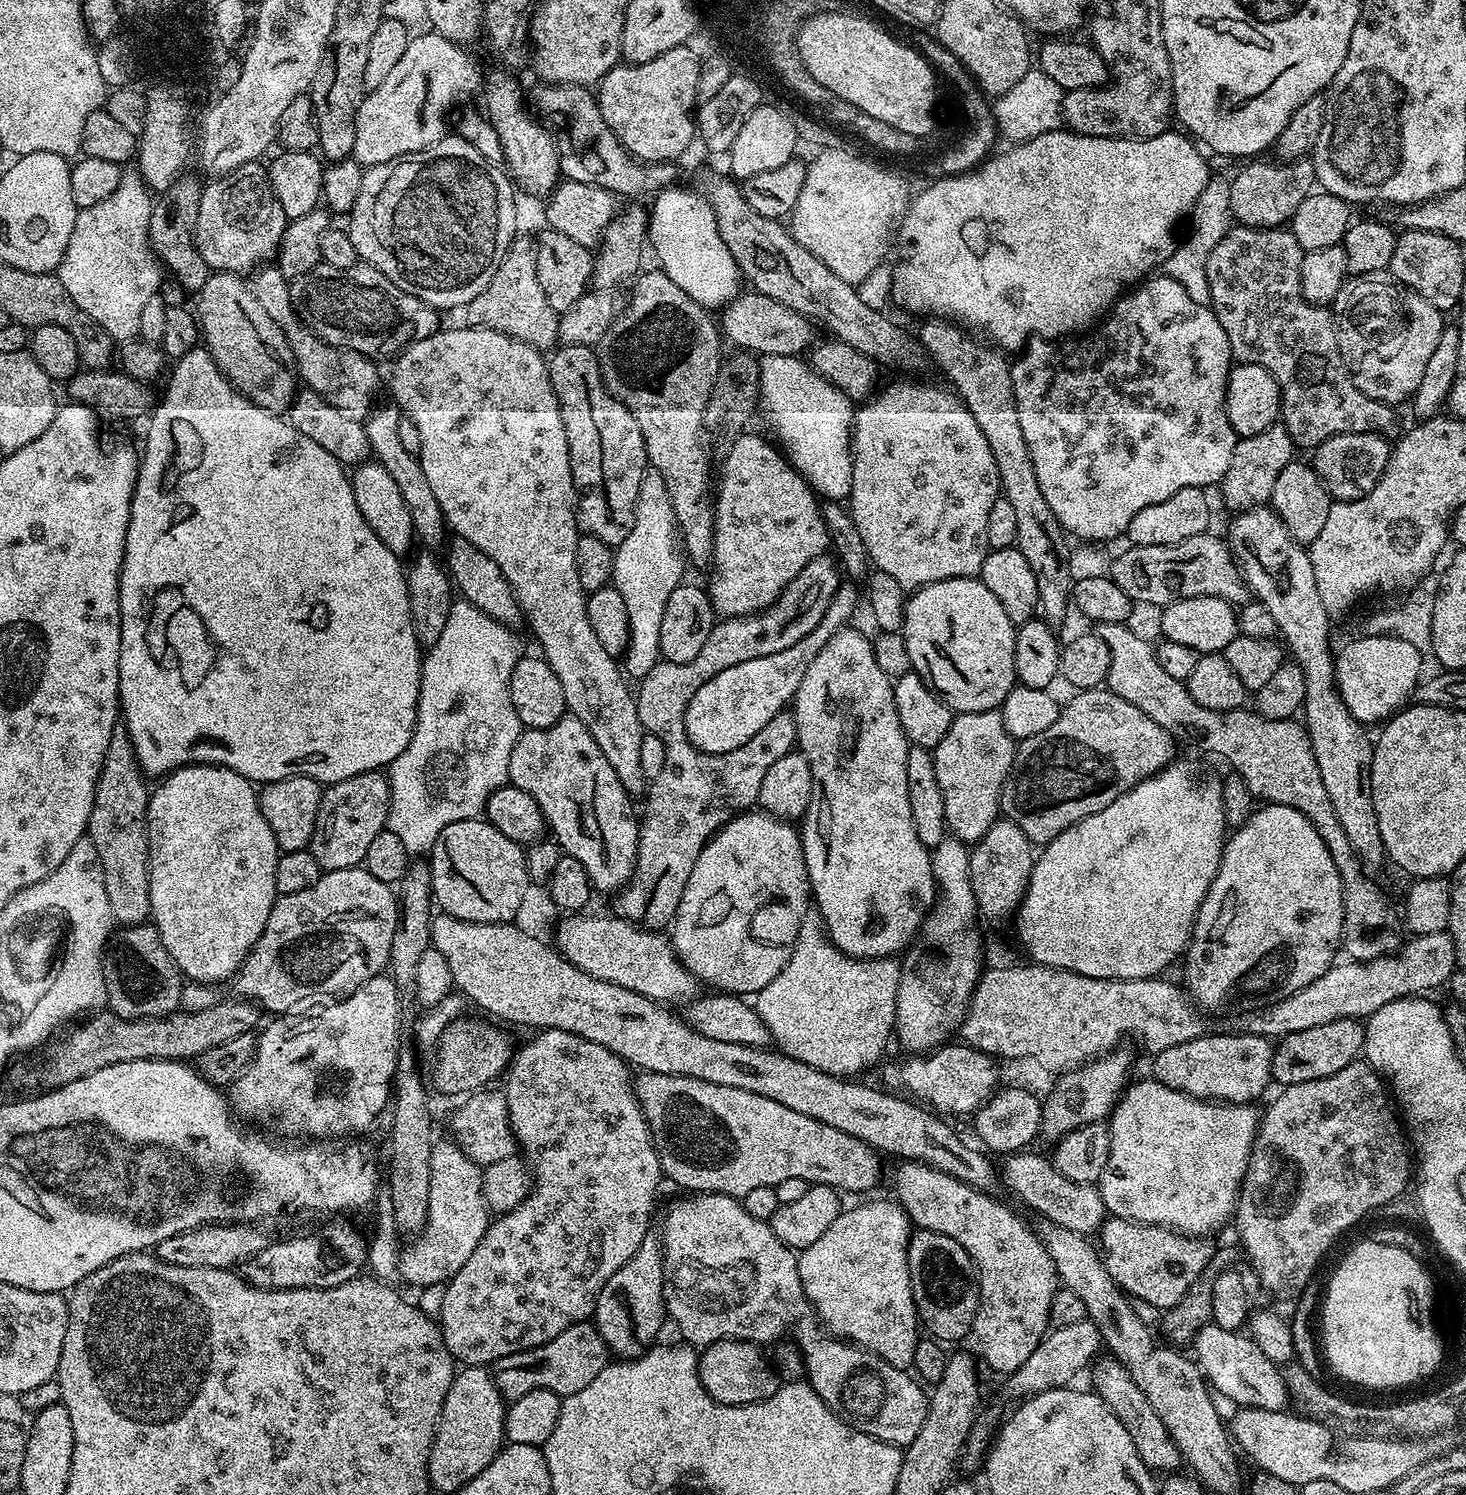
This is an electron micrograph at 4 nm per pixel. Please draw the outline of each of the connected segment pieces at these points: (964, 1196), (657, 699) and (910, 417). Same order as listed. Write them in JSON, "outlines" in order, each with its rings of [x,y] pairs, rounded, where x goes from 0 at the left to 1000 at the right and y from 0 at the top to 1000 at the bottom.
{"outlines":[[[[614,777],[612,778],[611,785],[608,787],[608,795],[611,802],[617,807],[617,811],[619,813],[620,817],[626,822],[631,821],[635,824],[640,825],[645,825],[648,828],[651,828],[651,831],[653,831],[653,833],[656,833],[659,836],[659,839],[662,839],[662,841],[666,847],[666,854],[668,856],[668,870],[667,871],[667,876],[666,881],[663,885],[662,893],[666,894],[666,902],[668,909],[671,910],[679,918],[685,918],[684,919],[690,919],[692,916],[694,916],[694,914],[697,914],[697,911],[700,911],[700,908],[703,908],[703,906],[705,906],[705,903],[708,903],[708,898],[711,898],[714,892],[716,890],[716,886],[715,880],[716,879],[716,874],[718,869],[722,861],[722,854],[720,847],[716,841],[716,839],[714,836],[714,833],[709,830],[709,826],[706,823],[704,824],[698,819],[698,816],[690,808],[687,808],[682,803],[679,803],[679,799],[673,797],[668,797],[664,793],[662,793],[659,791],[656,791],[653,788],[651,788],[648,785],[645,785],[639,781],[635,781],[634,779],[626,779],[624,777]]],[[[563,371],[550,376],[547,379],[547,384],[542,387],[538,393],[533,396],[529,404],[521,407],[520,410],[515,412],[497,412],[489,414],[486,418],[484,425],[482,426],[482,430],[479,435],[474,439],[471,443],[457,443],[451,441],[450,443],[443,448],[436,456],[437,461],[433,461],[434,474],[437,484],[440,490],[447,492],[454,499],[454,510],[452,512],[452,518],[446,520],[441,525],[441,533],[442,536],[439,538],[439,546],[436,549],[437,560],[434,569],[434,581],[431,583],[431,588],[426,591],[422,597],[423,607],[422,612],[430,618],[435,618],[440,622],[453,622],[458,619],[462,609],[462,603],[465,603],[465,595],[468,595],[468,590],[471,587],[471,582],[473,582],[473,577],[476,571],[483,565],[483,563],[497,551],[501,546],[510,543],[517,536],[520,522],[525,517],[525,512],[533,507],[538,503],[544,500],[543,496],[543,482],[540,476],[531,476],[509,499],[503,499],[495,504],[484,504],[477,503],[471,496],[467,488],[468,480],[468,472],[473,464],[476,464],[476,459],[482,459],[487,451],[492,448],[498,448],[498,445],[503,445],[503,443],[512,443],[512,440],[520,440],[523,437],[531,437],[531,435],[536,435],[536,432],[542,432],[561,416],[561,411],[569,403],[569,397],[574,393],[574,381],[567,371]]],[[[611,254],[602,260],[603,258],[594,267],[587,270],[583,274],[581,280],[581,327],[578,336],[583,346],[583,352],[585,352],[585,358],[588,360],[588,363],[591,363],[594,379],[597,382],[607,384],[607,387],[611,387],[613,392],[618,395],[630,393],[633,391],[648,387],[668,386],[670,376],[675,369],[673,360],[673,349],[675,346],[675,338],[678,338],[678,336],[683,332],[682,315],[678,309],[678,304],[675,304],[675,296],[673,296],[673,290],[670,290],[667,282],[664,282],[664,277],[662,277],[657,268],[646,259],[644,260],[638,257],[627,257],[625,254]]]]}

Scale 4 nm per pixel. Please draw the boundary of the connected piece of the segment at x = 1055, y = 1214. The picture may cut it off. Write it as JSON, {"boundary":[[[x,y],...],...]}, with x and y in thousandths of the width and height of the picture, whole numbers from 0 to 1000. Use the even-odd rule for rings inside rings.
{"boundary":[[[704,770],[692,771],[686,775],[688,777],[686,777],[685,781],[683,779],[684,794],[686,792],[694,802],[699,803],[707,811],[707,814],[714,815],[718,819],[722,819],[722,821],[740,825],[747,825],[754,815],[753,805],[752,804],[752,799],[750,794],[748,792],[736,792],[735,791],[730,791],[727,788],[724,788],[724,785],[722,785],[722,783],[719,781],[714,773],[709,773],[708,771]]]}

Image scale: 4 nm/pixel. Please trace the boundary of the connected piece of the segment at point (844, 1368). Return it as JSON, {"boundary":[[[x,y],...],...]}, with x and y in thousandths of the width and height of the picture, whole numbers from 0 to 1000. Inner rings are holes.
{"boundary":[[[472,799],[469,801],[454,812],[452,823],[453,874],[458,885],[459,883],[467,894],[465,894],[472,900],[482,900],[490,896],[512,896],[519,900],[527,900],[540,891],[540,896],[548,906],[550,925],[570,947],[575,948],[580,955],[605,966],[619,967],[623,965],[633,945],[631,929],[617,916],[611,915],[599,906],[563,890],[547,863],[544,838],[529,827],[526,818],[509,812],[507,805],[501,800]]]}

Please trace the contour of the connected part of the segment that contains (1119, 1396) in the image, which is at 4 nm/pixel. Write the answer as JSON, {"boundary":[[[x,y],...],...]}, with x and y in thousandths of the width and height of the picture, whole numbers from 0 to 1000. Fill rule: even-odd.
{"boundary":[[[753,906],[744,913],[744,918],[746,926],[744,928],[748,933],[752,935],[752,938],[757,940],[763,951],[768,954],[768,959],[771,959],[774,965],[774,970],[776,970],[776,975],[779,975],[779,978],[782,982],[786,983],[786,985],[802,985],[804,983],[802,981],[806,981],[806,979],[804,967],[799,964],[799,960],[795,957],[795,954],[793,954],[793,948],[790,948],[787,940],[784,940],[784,935],[782,935],[782,932],[776,930],[776,924],[771,922],[768,914],[765,914],[765,911],[761,910],[758,906]]]}

